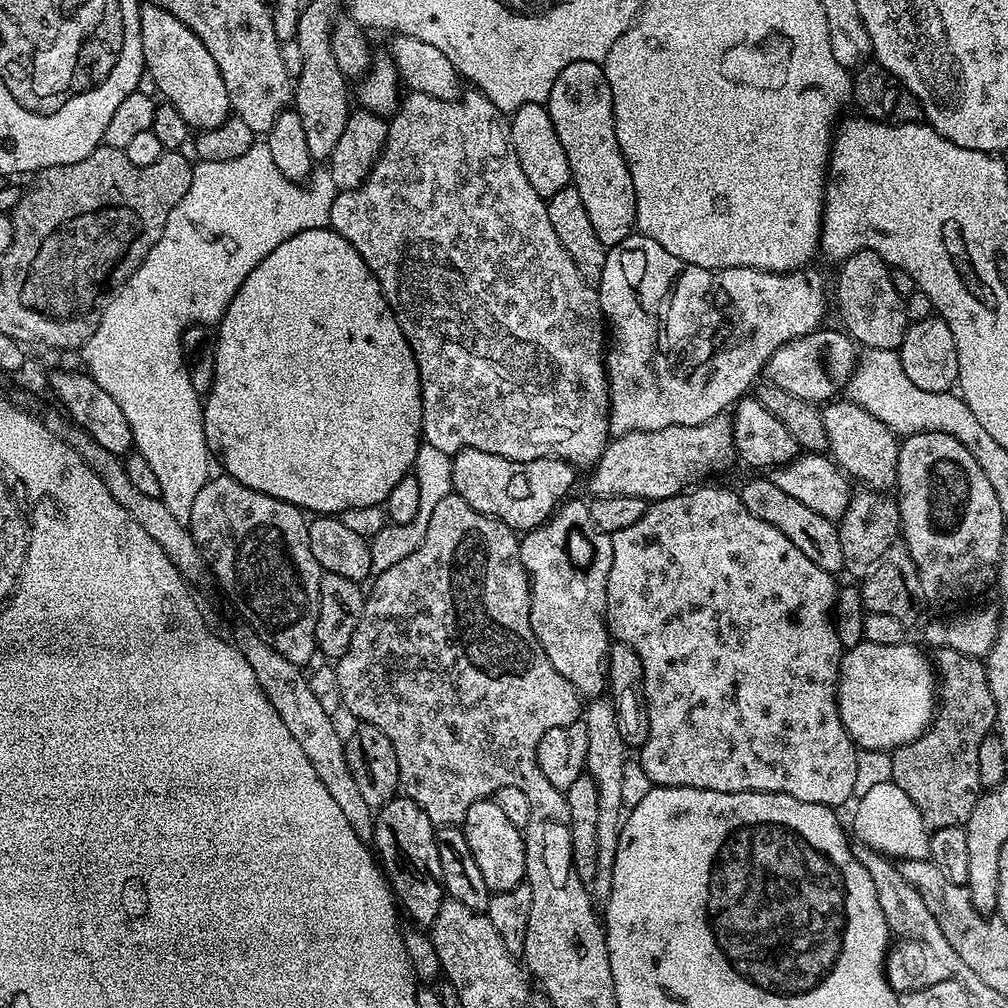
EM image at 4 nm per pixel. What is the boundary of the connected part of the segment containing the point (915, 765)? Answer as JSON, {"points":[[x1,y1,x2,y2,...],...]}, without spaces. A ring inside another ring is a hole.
{"points":[[949,648,939,649,935,655,938,703,934,719,919,738,892,752,891,778,893,785,918,806,918,814,922,814,924,827,929,830,967,825,981,791,978,746,996,728,996,703,990,694,985,661]]}

